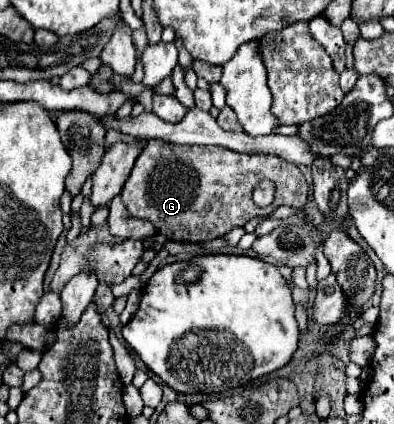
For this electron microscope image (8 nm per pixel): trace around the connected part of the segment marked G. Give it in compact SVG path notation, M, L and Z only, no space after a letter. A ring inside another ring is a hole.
M151 139L135 161L135 167L121 191L121 199L131 217L147 219L155 225L157 233L163 233L171 241L179 243L203 243L227 235L235 227L243 227L249 219L265 217L279 205L303 207L307 201L307 181L295 163L279 159L277 155L245 155L225 147L199 147L199 145L169 145L161 139ZM269 179L277 185L275 201L269 207L257 207L251 199L255 185Z

